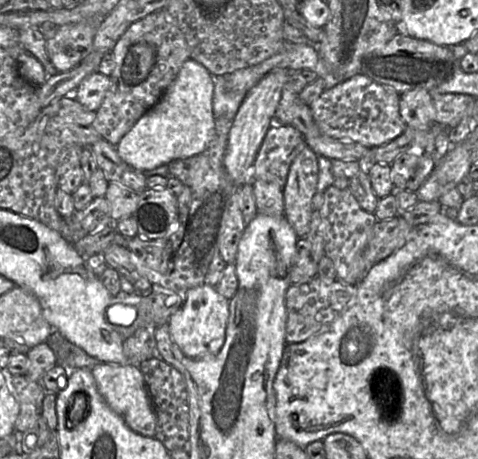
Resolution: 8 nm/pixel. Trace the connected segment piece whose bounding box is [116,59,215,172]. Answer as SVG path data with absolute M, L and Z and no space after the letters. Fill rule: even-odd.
M195 60L185 61L160 100L148 110L116 146L120 158L142 172L202 153L215 134L212 110L213 80Z

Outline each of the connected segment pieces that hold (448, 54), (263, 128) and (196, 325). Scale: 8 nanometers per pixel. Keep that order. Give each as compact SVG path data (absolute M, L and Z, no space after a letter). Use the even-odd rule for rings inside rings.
M398 33L383 47L364 57L360 74L403 94L418 89L430 91L449 80L458 68L460 61L455 58L449 47Z
M281 68L271 70L248 91L233 119L223 165L236 187L249 178L256 154L267 131L274 123L274 115L281 99L282 88L286 82L292 82L291 73L292 71Z
M203 284L187 291L182 306L169 319L172 341L188 358L216 355L222 348L229 318L229 300Z

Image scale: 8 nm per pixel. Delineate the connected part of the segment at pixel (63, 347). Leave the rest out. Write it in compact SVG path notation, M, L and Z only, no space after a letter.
M55 330L52 331L45 343L50 345L51 349L54 351L57 357L57 364L62 366L66 371L76 370L78 368L91 369L100 363L100 361L70 343Z

